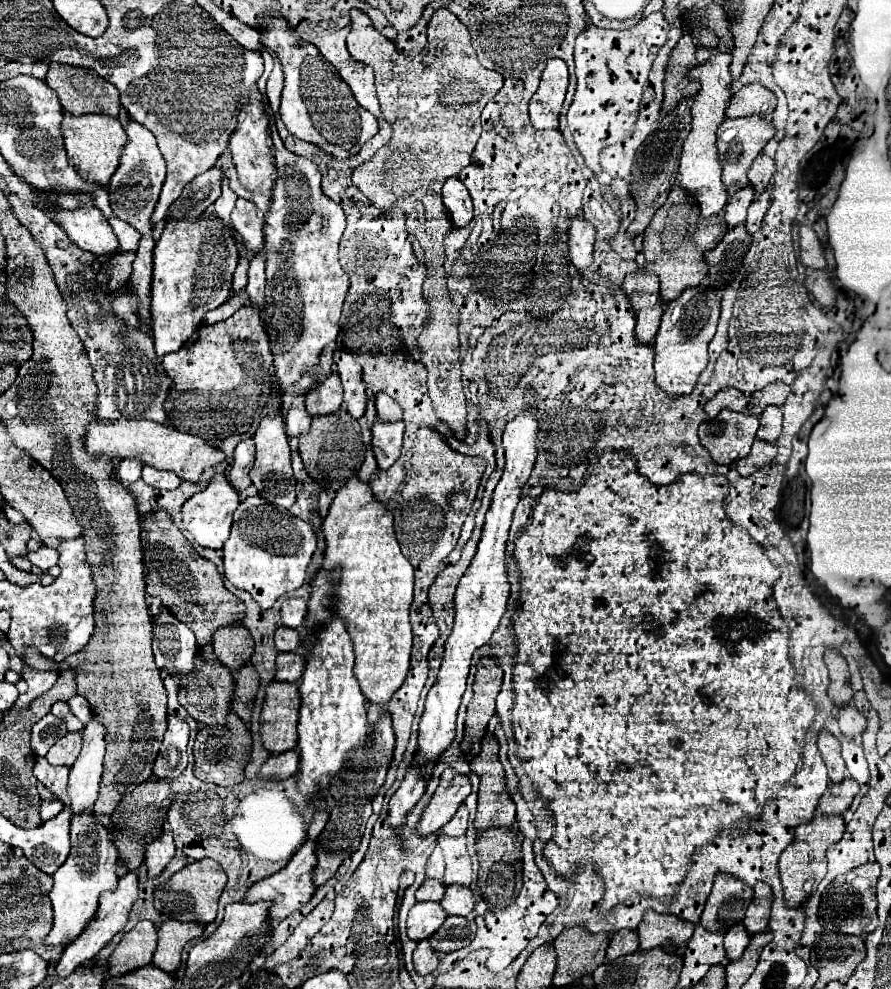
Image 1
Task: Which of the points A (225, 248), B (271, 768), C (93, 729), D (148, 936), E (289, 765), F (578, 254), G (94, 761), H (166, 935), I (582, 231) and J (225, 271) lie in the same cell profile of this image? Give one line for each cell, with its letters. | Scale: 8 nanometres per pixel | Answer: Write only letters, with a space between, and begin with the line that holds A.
A J
B E
C G
D
F I
H

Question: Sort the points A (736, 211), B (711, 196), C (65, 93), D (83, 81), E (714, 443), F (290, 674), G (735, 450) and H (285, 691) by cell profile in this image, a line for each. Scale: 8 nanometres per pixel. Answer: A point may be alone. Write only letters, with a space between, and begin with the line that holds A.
A
B
C D
E G
F
H

